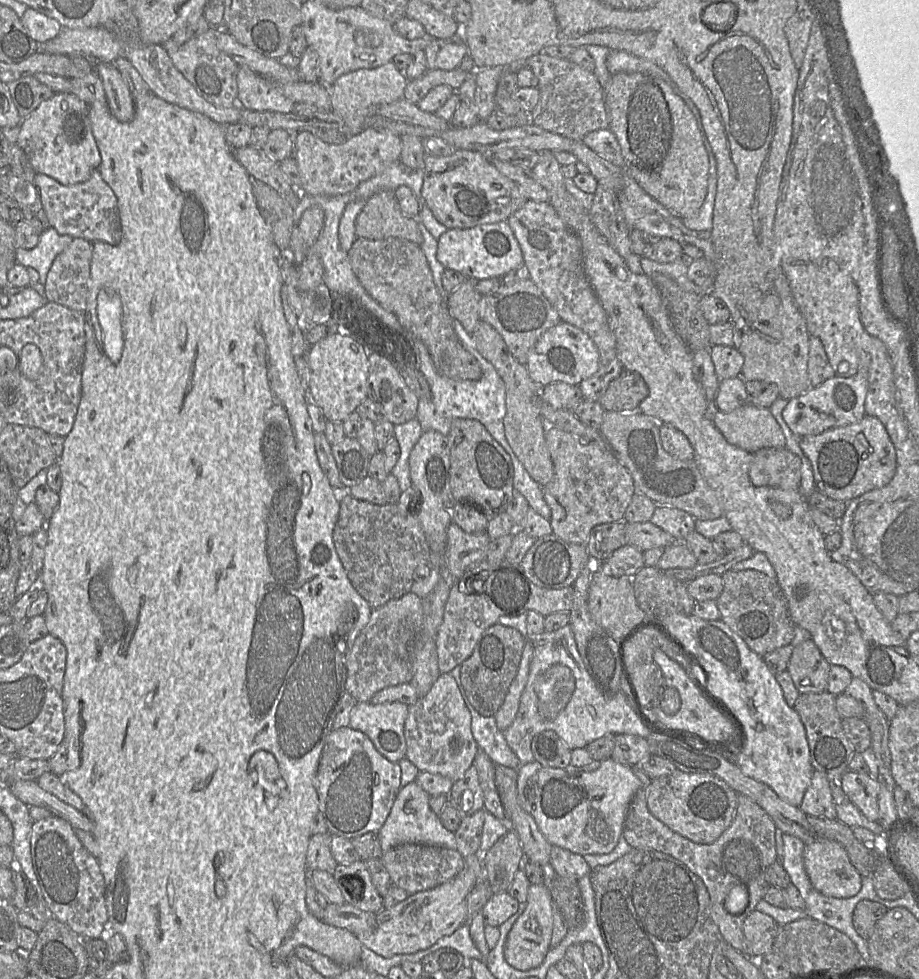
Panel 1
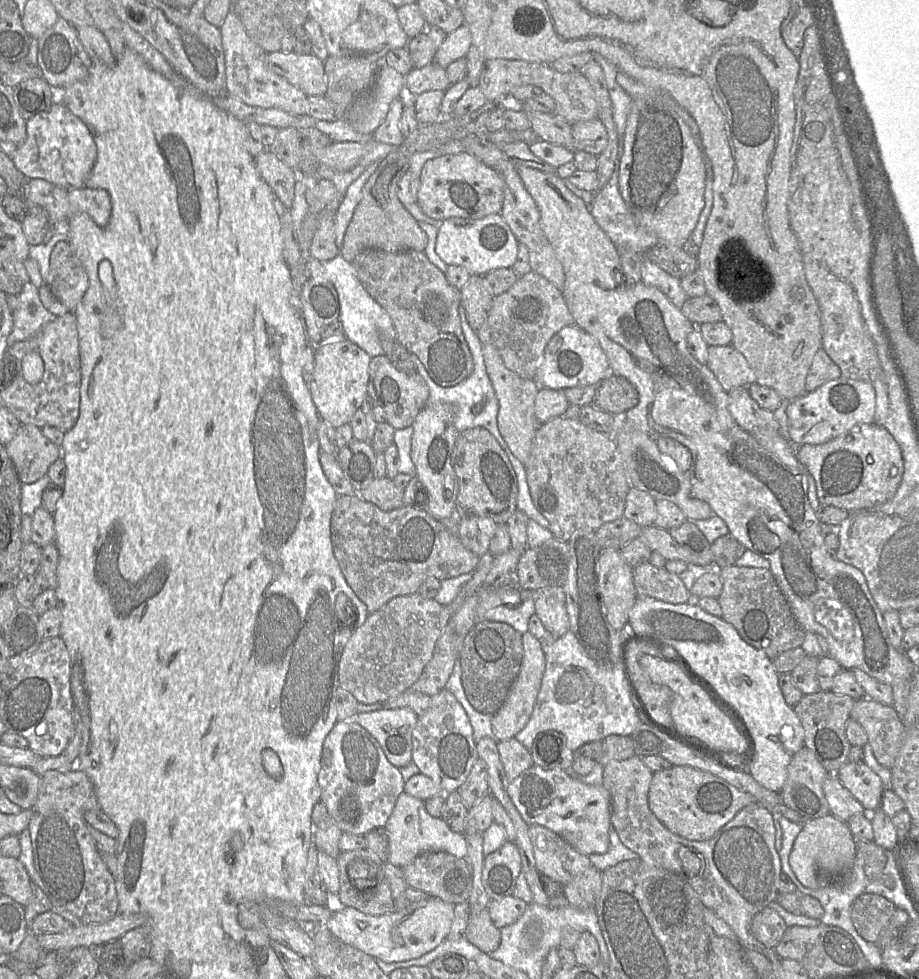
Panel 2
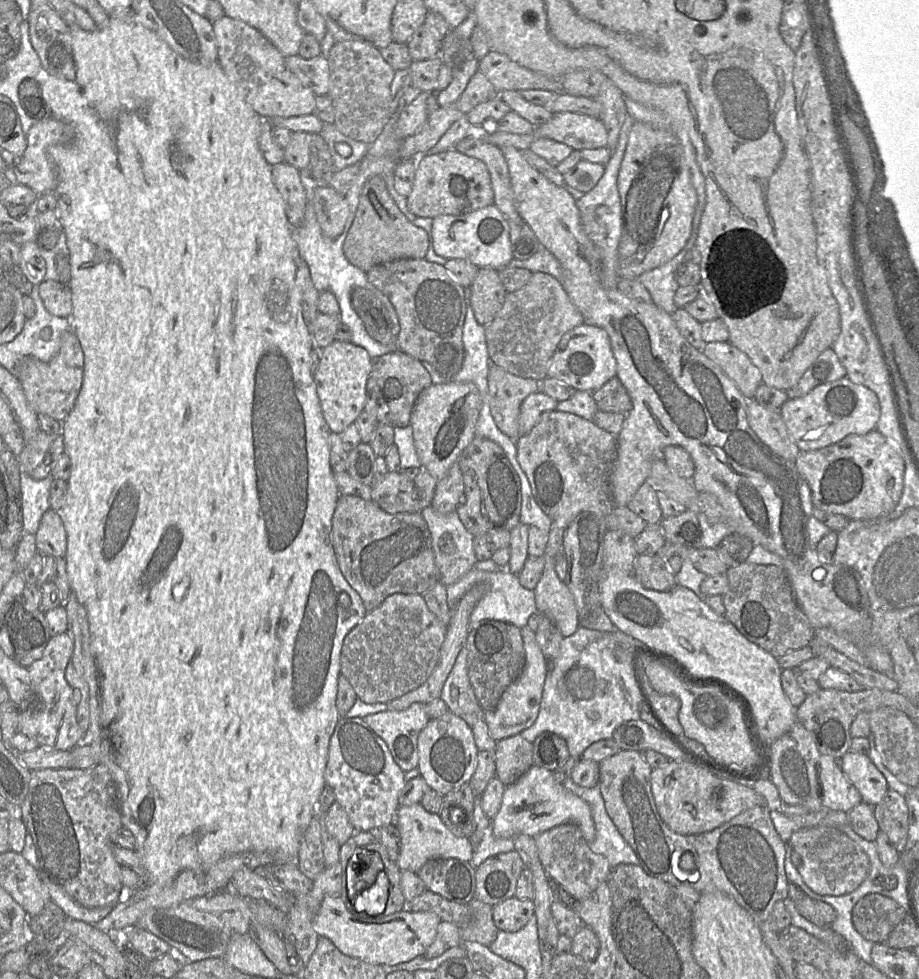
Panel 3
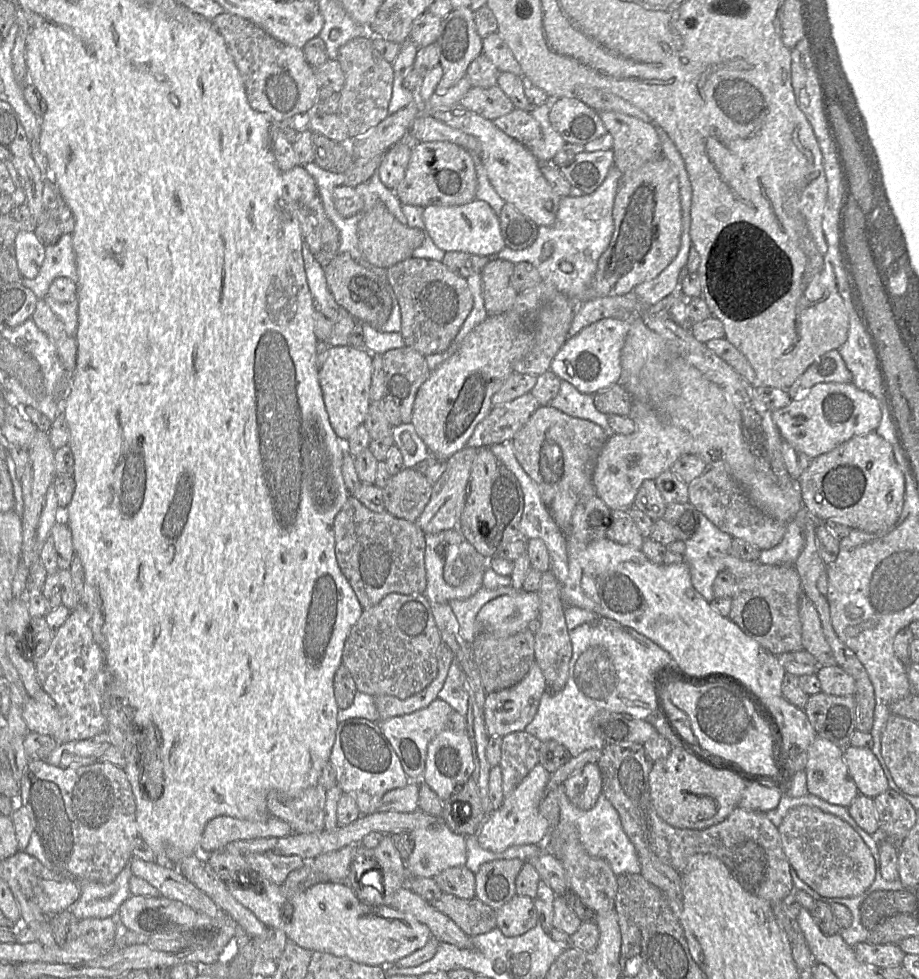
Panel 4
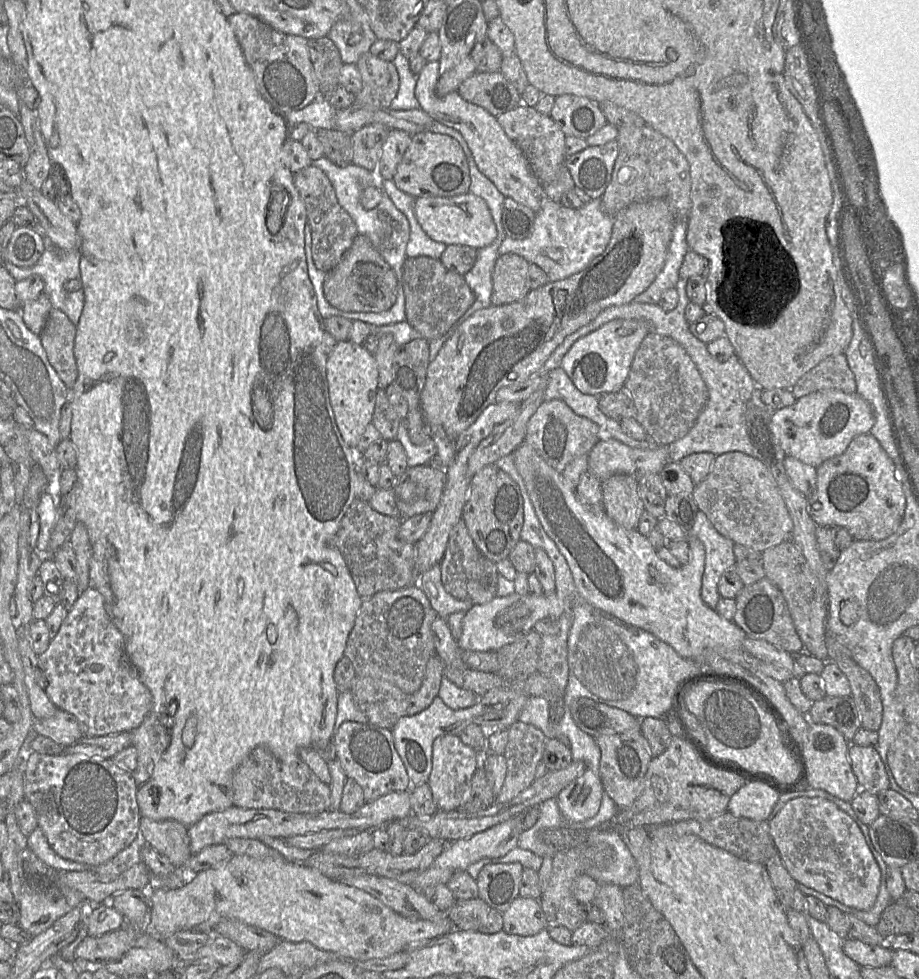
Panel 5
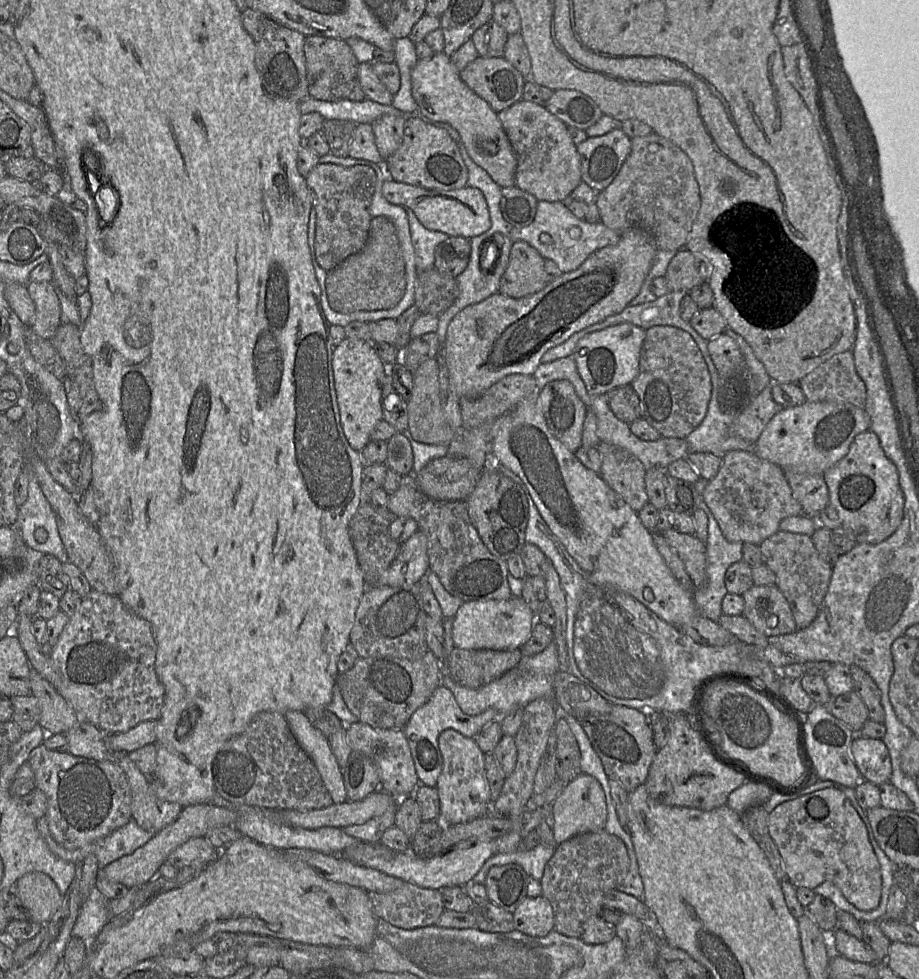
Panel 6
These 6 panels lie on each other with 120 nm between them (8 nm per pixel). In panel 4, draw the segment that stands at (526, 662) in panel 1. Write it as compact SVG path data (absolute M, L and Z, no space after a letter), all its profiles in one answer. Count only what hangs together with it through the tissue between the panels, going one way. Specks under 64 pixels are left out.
M536 661L527 675L515 686L486 695L484 704L484 722L489 737L501 736L517 731L525 731L526 726L534 719L542 694L547 684L541 668Z

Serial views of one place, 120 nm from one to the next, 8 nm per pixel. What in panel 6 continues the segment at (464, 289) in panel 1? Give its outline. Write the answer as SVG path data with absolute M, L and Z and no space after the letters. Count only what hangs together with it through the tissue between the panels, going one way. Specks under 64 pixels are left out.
M525 241L512 243L509 262L500 278L498 293L510 298L532 295L546 286L545 259Z

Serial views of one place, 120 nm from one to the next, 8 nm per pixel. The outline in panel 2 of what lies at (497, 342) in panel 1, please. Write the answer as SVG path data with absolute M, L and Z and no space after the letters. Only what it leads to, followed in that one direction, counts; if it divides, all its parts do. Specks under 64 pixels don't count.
M482 344L482 354L487 374L499 403L498 429L515 457L524 464L530 456L533 440L539 425L535 417L535 399L540 386L531 379L509 370L500 354L491 344Z

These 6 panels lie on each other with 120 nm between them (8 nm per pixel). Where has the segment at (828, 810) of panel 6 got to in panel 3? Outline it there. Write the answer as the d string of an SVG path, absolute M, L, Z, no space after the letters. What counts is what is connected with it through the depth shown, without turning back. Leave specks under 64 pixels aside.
M815 826L795 831L789 842L800 857L798 872L805 883L822 896L842 896L855 891L867 878L870 862L862 848L834 827Z

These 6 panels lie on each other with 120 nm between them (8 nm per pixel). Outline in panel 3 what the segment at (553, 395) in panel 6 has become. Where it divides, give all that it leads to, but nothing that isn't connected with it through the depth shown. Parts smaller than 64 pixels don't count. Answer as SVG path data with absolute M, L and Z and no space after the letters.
M554 410L544 412L532 430L516 440L516 446L517 460L527 476L534 499L557 525L567 528L584 511L604 517L610 514L615 506L609 478L616 458L617 436L599 428L593 421Z

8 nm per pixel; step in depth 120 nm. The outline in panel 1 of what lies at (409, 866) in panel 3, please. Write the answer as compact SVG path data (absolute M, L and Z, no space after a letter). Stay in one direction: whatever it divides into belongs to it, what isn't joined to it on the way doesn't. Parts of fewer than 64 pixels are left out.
M415 781L403 786L398 791L391 811L379 830L382 854L403 843L432 845L456 850L454 833L448 831L429 807L430 795Z

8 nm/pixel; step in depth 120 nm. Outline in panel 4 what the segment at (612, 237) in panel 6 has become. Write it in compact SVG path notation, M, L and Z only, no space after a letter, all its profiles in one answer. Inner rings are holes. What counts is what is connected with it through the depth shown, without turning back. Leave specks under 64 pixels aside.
M613 164L605 180L593 193L584 194L579 197L571 195L561 197L554 224L551 226L538 226L537 237L531 246L523 250L513 250L505 246L499 252L487 256L488 261L503 259L513 264L529 262L537 269L542 281L551 283L559 292L565 294L572 300L587 301L593 299L592 297L589 298L589 288L597 270L598 260L608 247L614 232L613 207L621 175L622 173ZM546 242L552 243L553 252L547 259L542 260L541 253Z

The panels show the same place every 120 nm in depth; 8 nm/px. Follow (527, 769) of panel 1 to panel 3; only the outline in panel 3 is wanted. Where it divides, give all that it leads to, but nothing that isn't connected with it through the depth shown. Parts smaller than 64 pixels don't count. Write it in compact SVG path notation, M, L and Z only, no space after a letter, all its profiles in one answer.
M532 765L514 784L505 787L500 809L491 820L491 829L498 838L520 834L536 837L564 823L578 826L588 844L594 841L595 825L589 804L556 781L552 771Z

